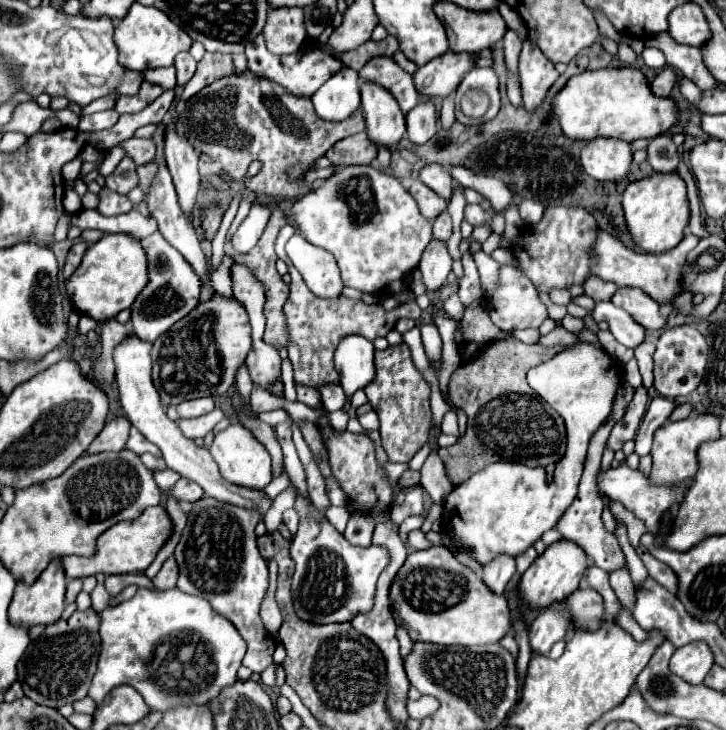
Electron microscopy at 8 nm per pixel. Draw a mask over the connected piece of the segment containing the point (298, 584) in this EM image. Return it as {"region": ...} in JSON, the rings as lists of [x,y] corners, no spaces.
{"region":[[[296,491],[296,513],[300,515],[298,533],[290,545],[290,557],[296,563],[292,575],[292,605],[294,613],[308,623],[344,623],[366,613],[372,607],[372,591],[376,579],[388,565],[388,551],[376,545],[350,545],[332,523]]]}

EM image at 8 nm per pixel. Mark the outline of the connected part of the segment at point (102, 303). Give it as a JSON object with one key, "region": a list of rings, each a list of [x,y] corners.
{"region":[[[124,233],[104,235],[98,243],[90,245],[82,257],[82,263],[66,279],[66,291],[72,299],[74,309],[80,315],[88,315],[98,323],[116,317],[122,309],[128,309],[140,293],[140,287],[146,285],[148,279],[148,261],[144,257],[144,249],[140,249],[140,241],[128,237]]]}

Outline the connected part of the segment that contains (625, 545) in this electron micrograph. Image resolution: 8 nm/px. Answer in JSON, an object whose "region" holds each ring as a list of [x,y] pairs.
{"region":[[[618,525],[618,529],[616,529],[616,537],[620,541],[620,547],[624,549],[624,555],[628,557],[628,569],[630,569],[634,585],[642,587],[642,583],[648,579],[648,573],[646,573],[644,563],[640,561],[640,557],[636,557],[636,551],[632,549],[632,545],[630,545],[630,541],[626,537],[626,529],[622,525]]]}

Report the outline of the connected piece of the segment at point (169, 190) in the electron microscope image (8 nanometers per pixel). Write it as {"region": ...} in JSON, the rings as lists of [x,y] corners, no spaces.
{"region":[[[164,123],[158,125],[158,131],[152,135],[152,141],[158,145],[158,151],[156,151],[158,155],[156,155],[154,163],[160,167],[160,171],[158,171],[158,175],[156,175],[156,179],[154,179],[154,183],[152,183],[152,187],[150,187],[150,193],[148,193],[148,197],[146,197],[146,201],[148,201],[148,211],[150,211],[150,215],[158,221],[160,233],[168,239],[168,243],[170,243],[174,249],[178,249],[178,251],[184,255],[184,259],[192,265],[192,269],[194,269],[194,273],[200,277],[200,281],[210,279],[208,259],[206,259],[206,255],[204,255],[204,251],[200,249],[200,241],[198,241],[198,237],[196,237],[196,231],[194,231],[190,219],[182,213],[182,209],[180,209],[180,205],[178,205],[176,191],[174,191],[174,185],[172,185],[172,177],[170,177],[168,167],[164,165],[164,157],[162,157],[162,153],[160,153],[160,145],[164,143]]]}

